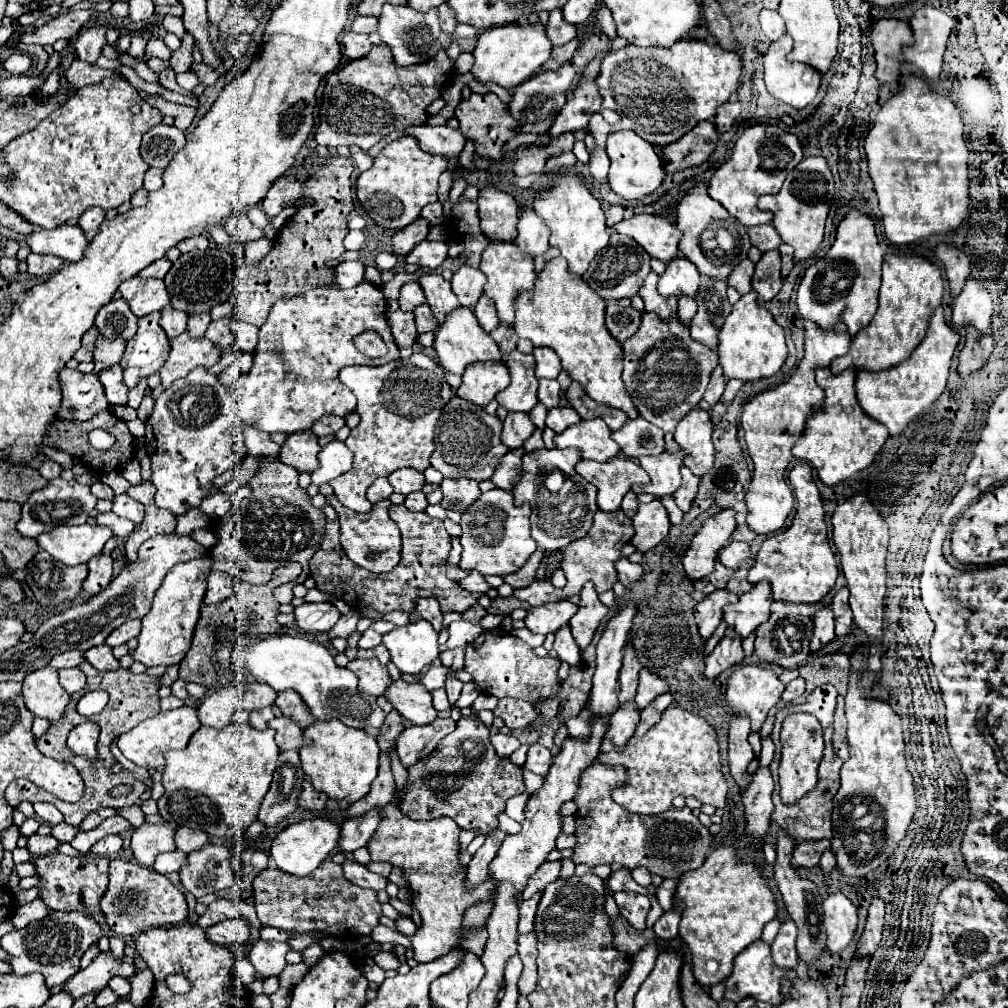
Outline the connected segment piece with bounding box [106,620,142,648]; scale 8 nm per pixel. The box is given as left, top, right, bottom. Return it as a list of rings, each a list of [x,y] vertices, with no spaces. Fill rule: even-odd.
[[[128,620],[128,622],[124,622],[122,626],[118,626],[118,628],[106,638],[106,644],[112,646],[112,648],[114,648],[114,646],[120,646],[120,644],[126,644],[128,640],[138,638],[140,630],[142,630],[142,622],[140,622],[140,620]]]

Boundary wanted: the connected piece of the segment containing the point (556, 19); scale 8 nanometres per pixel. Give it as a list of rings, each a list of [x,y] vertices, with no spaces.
[[[552,10],[550,12],[550,20],[546,24],[546,36],[550,36],[550,42],[554,46],[562,46],[566,42],[570,42],[574,36],[576,36],[576,26],[564,22],[562,18],[562,10]]]

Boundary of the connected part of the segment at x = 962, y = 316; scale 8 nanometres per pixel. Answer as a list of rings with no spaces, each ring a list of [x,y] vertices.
[[[970,276],[962,294],[954,300],[952,324],[956,328],[972,326],[976,332],[984,334],[990,330],[990,318],[992,318],[992,298],[986,292],[986,288],[974,282],[974,278]]]

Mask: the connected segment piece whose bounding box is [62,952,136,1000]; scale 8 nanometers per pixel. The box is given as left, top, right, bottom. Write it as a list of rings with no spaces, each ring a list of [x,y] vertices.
[[[100,952],[100,956],[96,956],[88,968],[78,970],[78,974],[74,974],[74,978],[70,978],[70,982],[64,982],[62,990],[66,994],[70,994],[74,1000],[78,1000],[84,994],[94,994],[94,992],[104,990],[108,986],[110,978],[114,978],[114,976],[132,978],[134,974],[136,974],[134,966],[118,962],[110,952],[108,954]]]

